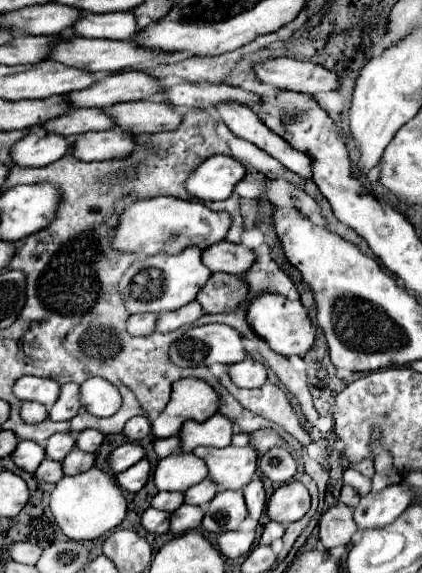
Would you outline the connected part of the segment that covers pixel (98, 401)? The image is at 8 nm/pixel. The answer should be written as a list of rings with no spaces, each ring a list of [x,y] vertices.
[[[91,377],[81,385],[81,403],[95,417],[111,417],[121,407],[121,393],[107,379]]]

